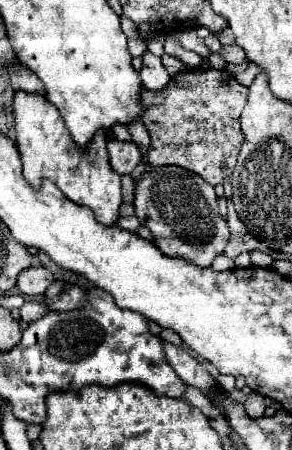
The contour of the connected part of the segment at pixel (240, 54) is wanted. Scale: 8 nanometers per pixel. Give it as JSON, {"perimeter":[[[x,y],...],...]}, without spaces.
{"perimeter":[[[237,44],[223,46],[223,48],[221,48],[221,56],[223,56],[229,64],[245,64],[245,62],[247,62],[247,56],[245,56],[243,48],[239,48]]]}

